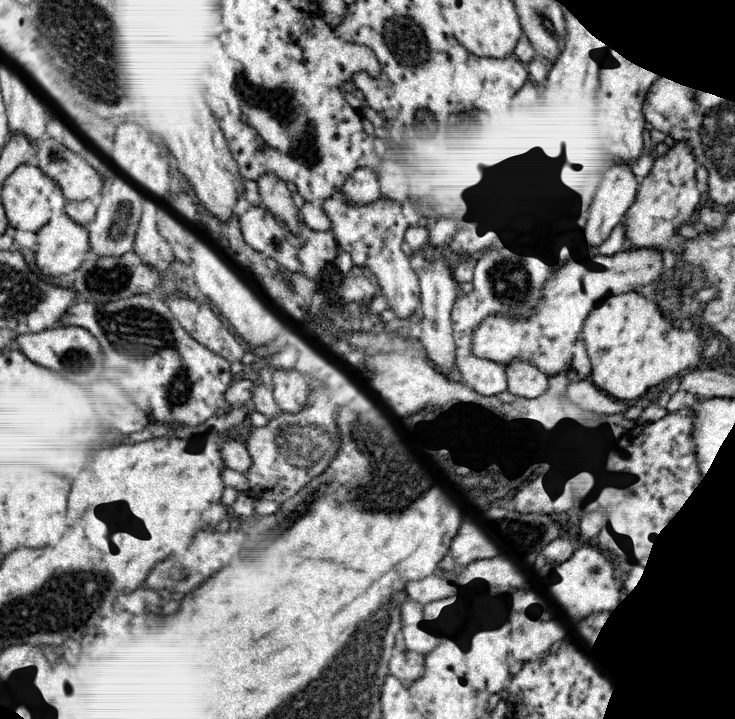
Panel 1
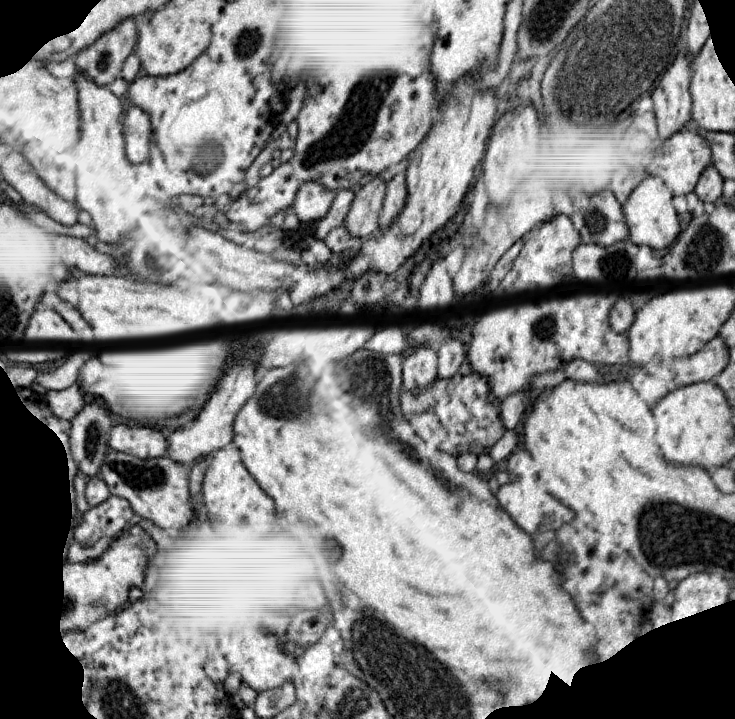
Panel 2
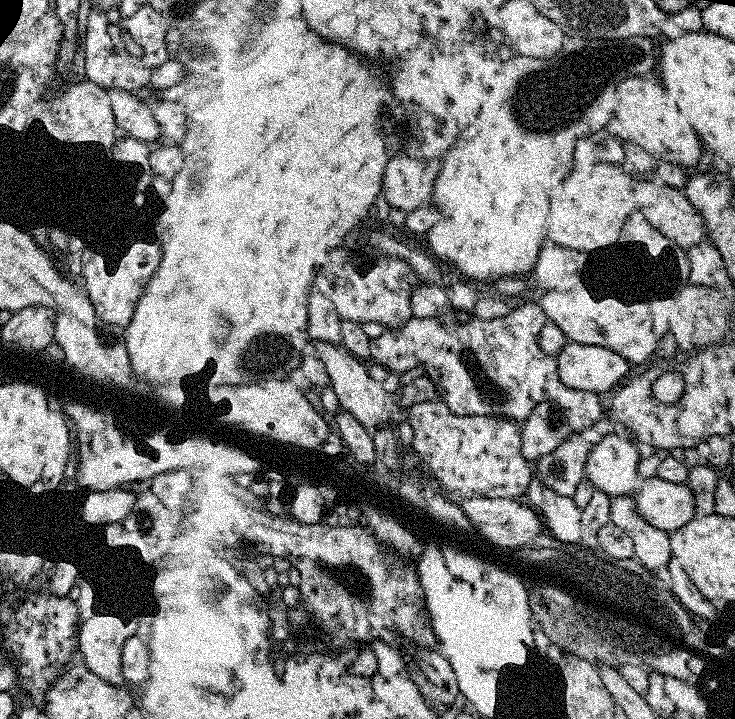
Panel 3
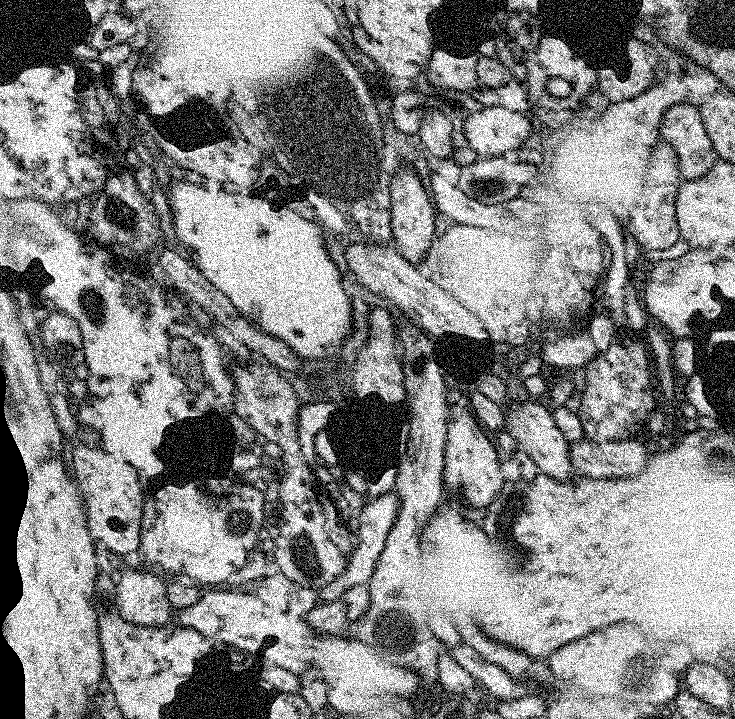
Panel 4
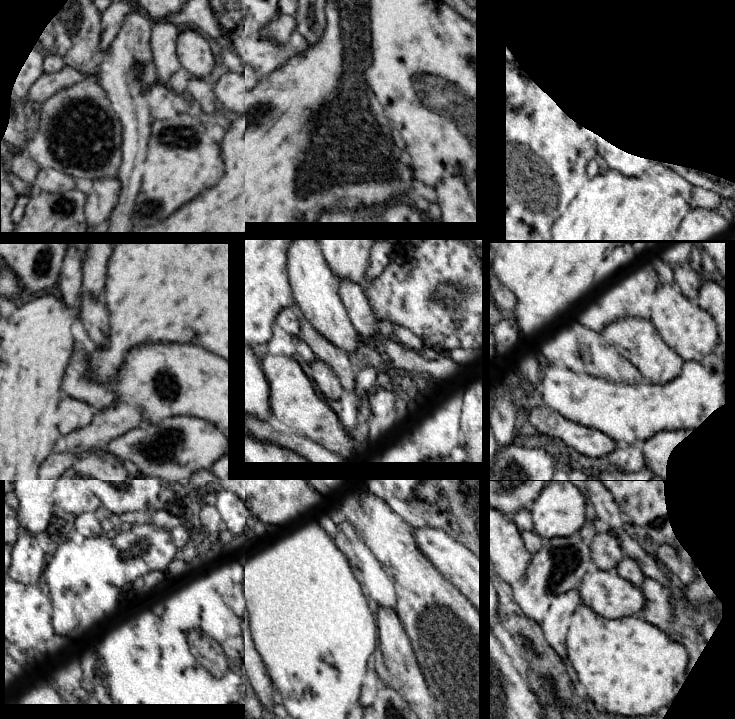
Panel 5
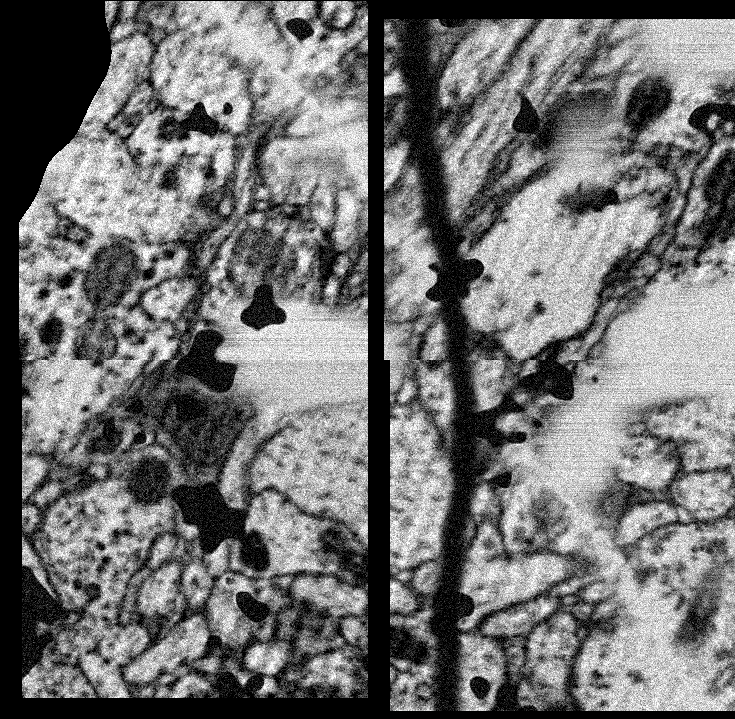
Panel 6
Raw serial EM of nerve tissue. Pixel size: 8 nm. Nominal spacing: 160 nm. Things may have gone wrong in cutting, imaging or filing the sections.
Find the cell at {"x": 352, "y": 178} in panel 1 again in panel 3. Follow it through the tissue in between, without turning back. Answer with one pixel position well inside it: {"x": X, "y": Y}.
{"x": 306, "y": 505}

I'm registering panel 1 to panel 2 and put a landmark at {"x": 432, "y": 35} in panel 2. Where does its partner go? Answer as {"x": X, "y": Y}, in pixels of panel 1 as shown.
{"x": 217, "y": 69}

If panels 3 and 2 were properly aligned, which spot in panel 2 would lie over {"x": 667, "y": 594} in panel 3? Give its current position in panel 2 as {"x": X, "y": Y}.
{"x": 677, "y": 68}

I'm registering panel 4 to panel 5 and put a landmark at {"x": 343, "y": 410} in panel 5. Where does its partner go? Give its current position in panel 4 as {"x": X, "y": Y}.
{"x": 491, "y": 400}

